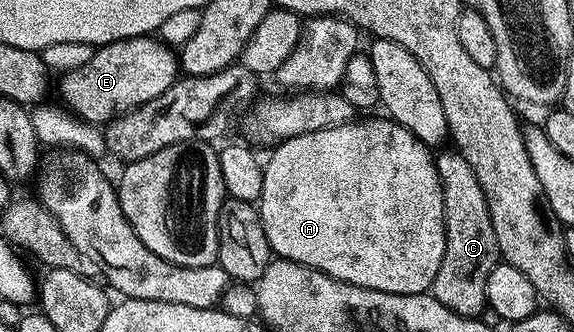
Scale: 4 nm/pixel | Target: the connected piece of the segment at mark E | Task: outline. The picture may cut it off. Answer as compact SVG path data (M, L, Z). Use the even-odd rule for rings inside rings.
M157 37L125 38L119 42L109 42L107 46L99 46L83 66L70 70L62 78L62 98L66 101L65 109L75 118L95 124L109 123L110 119L144 104L148 100L156 100L160 92L168 92L168 88L180 77L180 58L166 46L157 42Z

